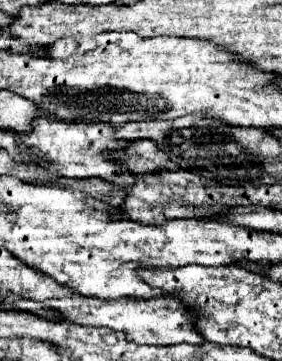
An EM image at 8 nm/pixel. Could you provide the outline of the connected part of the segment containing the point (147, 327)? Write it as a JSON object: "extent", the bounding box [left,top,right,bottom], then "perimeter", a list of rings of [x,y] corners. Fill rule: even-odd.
{"extent":[98,295,204,345],"perimeter":[[[170,295],[152,297],[152,299],[124,297],[124,299],[116,299],[116,301],[102,301],[102,305],[98,305],[98,327],[106,327],[106,325],[110,325],[110,329],[114,329],[114,331],[128,333],[134,343],[146,343],[146,345],[174,345],[174,343],[200,345],[200,343],[204,343],[202,335],[192,327],[192,317],[186,313],[182,303],[178,303]]]}

